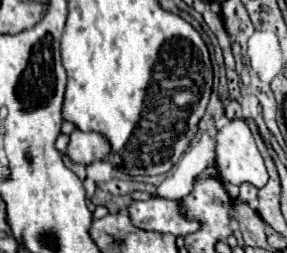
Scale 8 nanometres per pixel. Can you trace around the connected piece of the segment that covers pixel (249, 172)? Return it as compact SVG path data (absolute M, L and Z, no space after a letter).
M234 119L218 131L216 165L224 183L252 183L258 189L268 183L262 155L244 119Z

